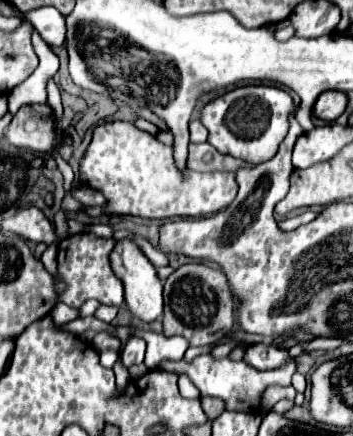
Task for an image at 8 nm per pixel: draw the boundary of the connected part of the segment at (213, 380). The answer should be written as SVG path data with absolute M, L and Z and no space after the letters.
M199 355L191 363L185 363L185 361L175 361L175 363L165 361L165 363L161 363L161 369L169 371L169 367L175 373L187 373L189 379L193 381L193 385L199 389L201 397L219 397L225 403L225 409L241 411L241 413L259 409L265 389L271 387L271 385L281 385L281 387L291 385L291 375L295 373L295 361L293 359L279 369L257 371L257 369L249 367L245 361L233 361L229 357L217 359L213 355Z

